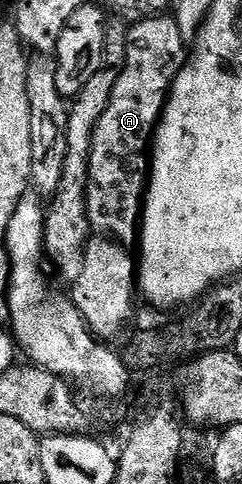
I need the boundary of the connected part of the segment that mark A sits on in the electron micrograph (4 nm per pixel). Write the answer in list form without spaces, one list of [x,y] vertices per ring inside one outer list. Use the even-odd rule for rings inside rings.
[[[156,16],[134,23],[127,32],[127,55],[117,76],[117,84],[109,96],[109,108],[101,112],[101,120],[97,120],[97,128],[92,132],[91,155],[88,158],[88,224],[96,235],[106,236],[128,248],[134,247],[139,237],[145,191],[149,185],[149,151],[163,117],[163,109],[167,107],[172,83],[170,77],[160,82],[147,82],[147,69],[150,66],[182,67],[185,61],[183,49],[185,43],[174,17]]]

